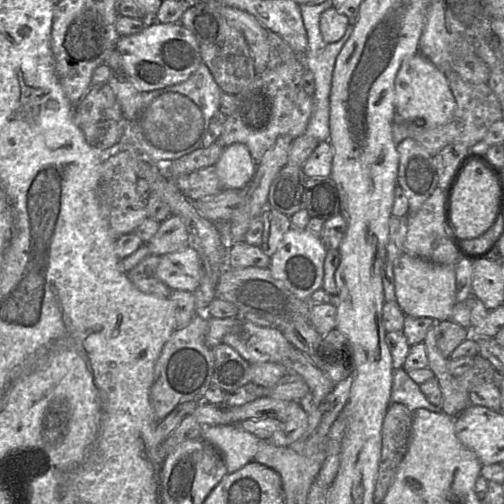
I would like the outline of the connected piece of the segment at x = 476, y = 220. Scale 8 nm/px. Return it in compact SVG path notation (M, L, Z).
M472 161L458 175L449 199L452 236L463 242L484 234L494 219L499 188L495 177L478 161Z

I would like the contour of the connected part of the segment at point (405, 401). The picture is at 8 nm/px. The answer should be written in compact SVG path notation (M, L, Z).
M402 368L394 370L393 373L390 404L394 403L404 405L412 413L420 408L443 413L441 408L434 406L426 399L419 385L412 381Z

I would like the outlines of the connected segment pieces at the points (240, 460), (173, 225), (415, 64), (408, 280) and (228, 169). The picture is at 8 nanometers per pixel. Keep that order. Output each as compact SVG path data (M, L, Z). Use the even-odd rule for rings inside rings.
M235 425L204 426L201 438L222 453L228 474L254 462L261 441Z
M171 215L160 223L158 231L144 245L147 245L152 255L162 256L167 253L173 253L184 250L189 247L188 231L182 218Z
M417 53L406 59L395 78L394 104L396 115L407 122L423 119L423 127L435 127L450 121L456 109L456 102L446 75L425 58Z
M402 254L394 262L394 287L396 303L405 315L430 318L435 323L451 319L456 303L455 266Z
M233 143L224 148L214 165L224 189L243 189L253 179L257 163L243 143Z

